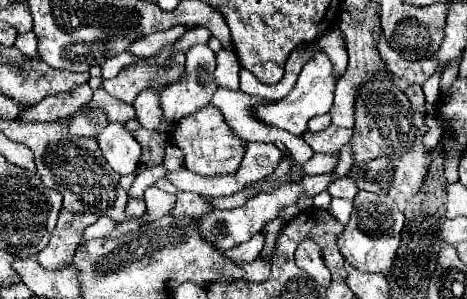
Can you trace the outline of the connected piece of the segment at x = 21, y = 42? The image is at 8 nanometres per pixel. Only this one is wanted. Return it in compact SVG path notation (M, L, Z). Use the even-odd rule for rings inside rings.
M20 34L20 36L16 38L16 48L18 48L24 56L34 58L36 52L38 52L36 46L38 46L38 40L36 40L34 34Z

